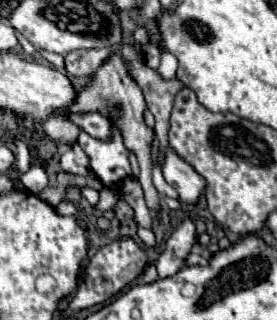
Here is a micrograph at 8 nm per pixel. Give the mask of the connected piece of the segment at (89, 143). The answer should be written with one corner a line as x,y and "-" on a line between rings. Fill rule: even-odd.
112,126
112,140
110,142
100,142
92,138
90,134
82,132
78,136
78,144
90,158
92,170
98,174
102,184
106,188
118,188
122,180
126,180
130,172
128,164
128,148
122,142
122,134
118,128

